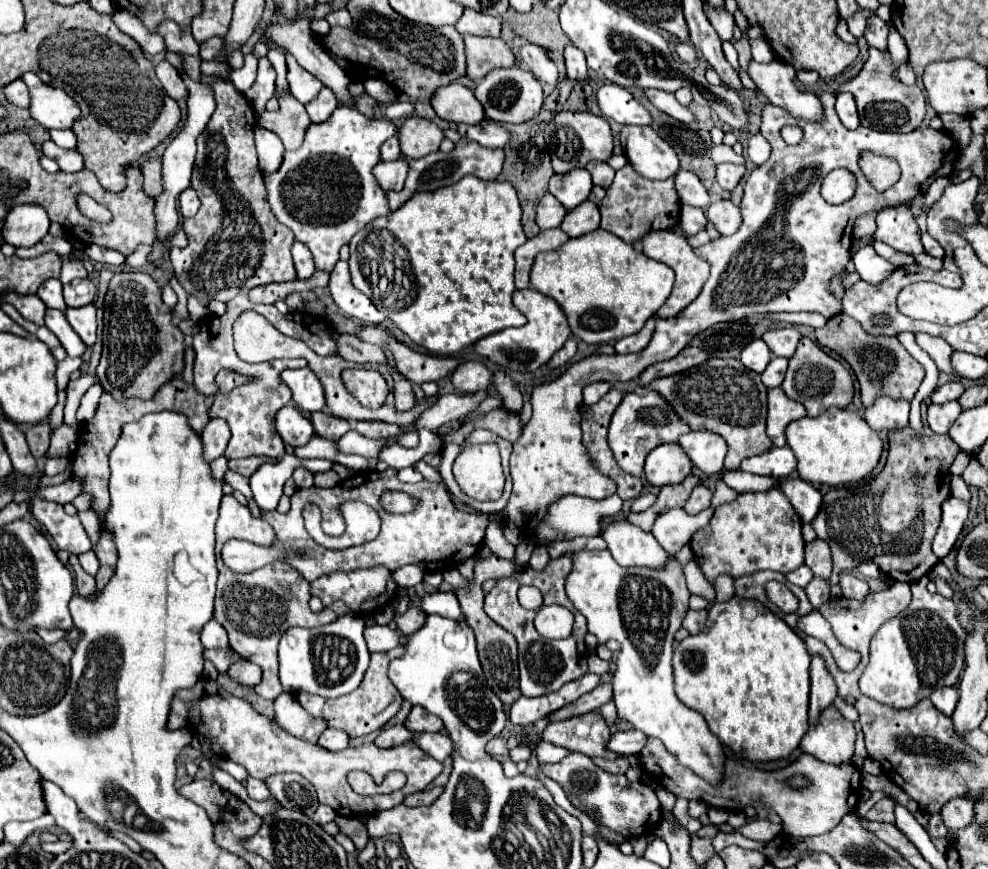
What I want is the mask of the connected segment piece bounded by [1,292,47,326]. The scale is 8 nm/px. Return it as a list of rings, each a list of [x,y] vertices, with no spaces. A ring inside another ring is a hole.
[[[9,292],[1,298],[1,302],[9,302],[13,304],[19,314],[31,322],[35,322],[37,326],[43,326],[43,318],[45,318],[45,310],[47,306],[43,304],[43,300],[35,294],[29,294],[29,296],[21,296],[21,294],[15,294],[15,292]]]

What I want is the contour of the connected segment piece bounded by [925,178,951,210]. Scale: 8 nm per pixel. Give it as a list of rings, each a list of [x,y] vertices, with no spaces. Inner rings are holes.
[[[937,178],[937,180],[927,188],[927,192],[925,192],[925,208],[927,208],[927,210],[941,198],[943,190],[945,190],[949,184],[951,184],[951,178]]]

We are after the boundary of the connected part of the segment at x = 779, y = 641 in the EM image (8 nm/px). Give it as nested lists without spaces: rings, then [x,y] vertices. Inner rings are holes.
[[[733,596],[731,600],[727,602],[715,602],[711,604],[709,608],[709,616],[707,616],[707,622],[705,622],[705,628],[703,632],[699,634],[693,634],[693,636],[687,636],[683,642],[677,644],[675,652],[673,652],[673,670],[675,670],[675,694],[677,698],[697,710],[699,714],[705,716],[707,724],[709,724],[709,730],[735,754],[747,758],[749,762],[769,762],[769,760],[779,760],[779,758],[787,758],[801,742],[801,738],[805,736],[807,728],[809,728],[809,662],[811,662],[811,656],[805,648],[805,642],[779,618],[775,616],[769,608],[765,608],[761,602],[757,600],[749,600],[749,598],[739,598],[739,596]]]

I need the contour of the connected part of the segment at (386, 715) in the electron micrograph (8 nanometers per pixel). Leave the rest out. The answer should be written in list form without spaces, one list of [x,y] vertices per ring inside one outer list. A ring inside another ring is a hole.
[[[403,646],[395,648],[395,650],[389,650],[389,652],[377,652],[377,654],[371,654],[371,664],[369,664],[369,670],[361,682],[361,686],[347,694],[347,696],[341,696],[341,698],[335,698],[335,700],[329,700],[329,698],[323,698],[323,696],[313,696],[313,694],[307,694],[307,692],[299,692],[297,694],[297,700],[299,704],[311,714],[311,716],[321,716],[329,722],[329,728],[337,728],[337,730],[343,730],[347,732],[351,738],[357,738],[357,736],[365,736],[369,732],[375,732],[379,730],[383,724],[387,724],[401,708],[401,694],[397,692],[397,688],[391,684],[391,680],[387,678],[387,666],[393,658],[399,658],[401,654],[405,652]]]

